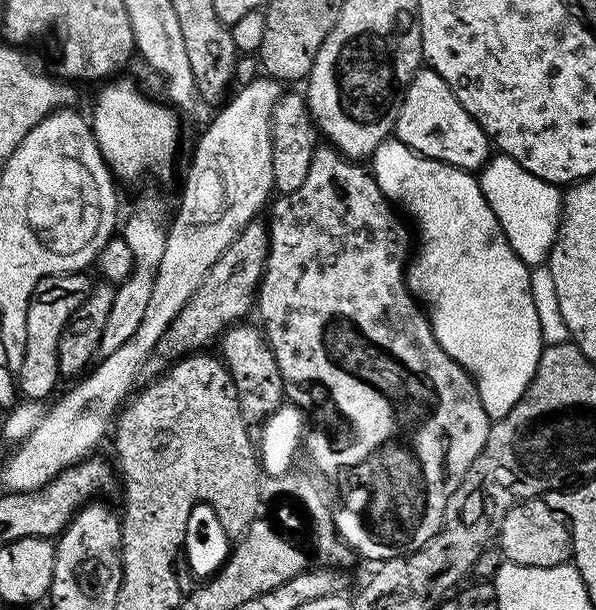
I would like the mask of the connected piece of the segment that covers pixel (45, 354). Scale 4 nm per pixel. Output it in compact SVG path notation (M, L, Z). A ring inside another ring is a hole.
M65 272L59 276L45 276L34 287L28 306L28 348L24 362L16 374L18 391L27 401L42 402L45 396L55 395L54 387L60 381L58 370L58 343L68 318L78 309L80 302L90 293L92 280L82 272Z

